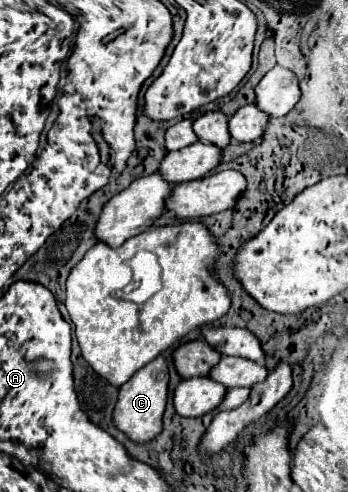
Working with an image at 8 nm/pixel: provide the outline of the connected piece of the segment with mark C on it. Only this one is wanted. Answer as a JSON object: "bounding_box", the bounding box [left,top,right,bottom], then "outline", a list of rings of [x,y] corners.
{"bounding_box":[115,355,169,441],"outline":[[[159,355],[143,369],[139,369],[127,383],[119,389],[119,401],[115,405],[115,425],[125,431],[133,441],[149,441],[161,433],[161,421],[169,397],[169,369],[167,359]]]}

